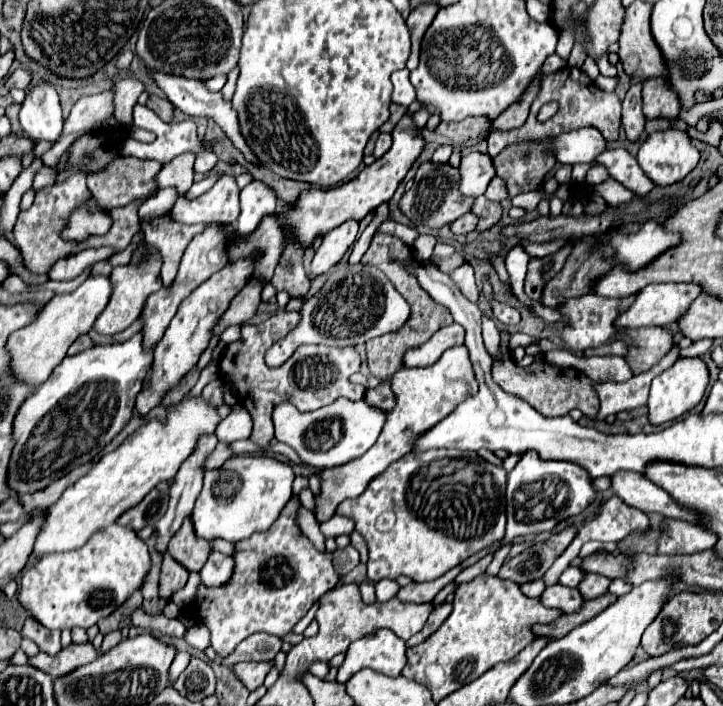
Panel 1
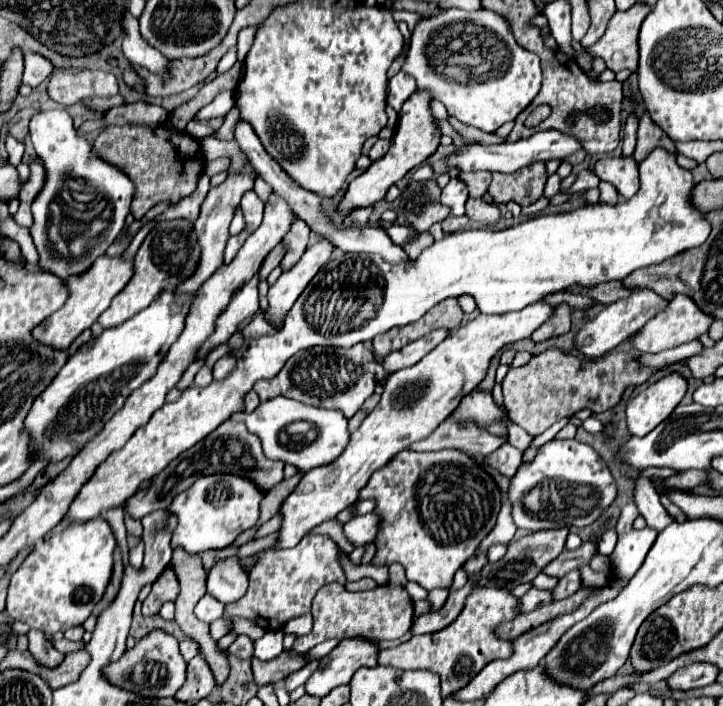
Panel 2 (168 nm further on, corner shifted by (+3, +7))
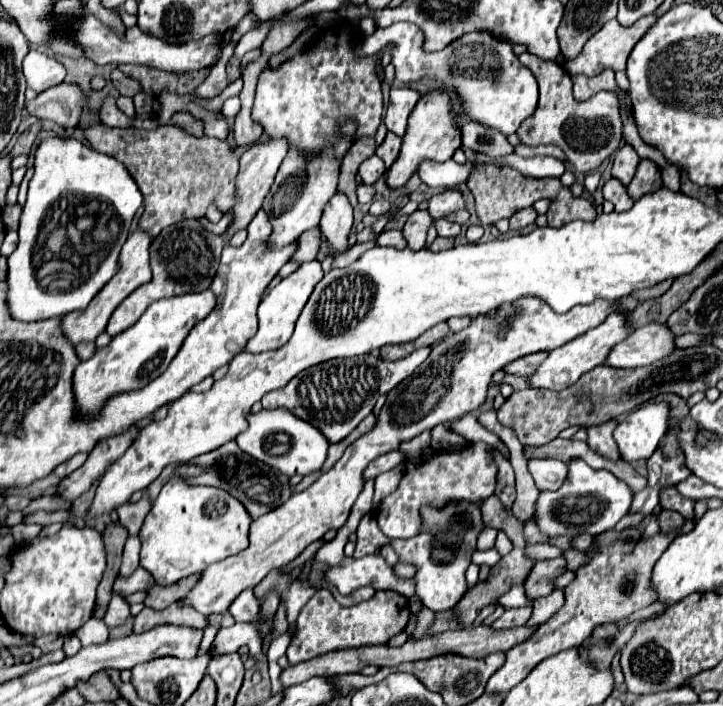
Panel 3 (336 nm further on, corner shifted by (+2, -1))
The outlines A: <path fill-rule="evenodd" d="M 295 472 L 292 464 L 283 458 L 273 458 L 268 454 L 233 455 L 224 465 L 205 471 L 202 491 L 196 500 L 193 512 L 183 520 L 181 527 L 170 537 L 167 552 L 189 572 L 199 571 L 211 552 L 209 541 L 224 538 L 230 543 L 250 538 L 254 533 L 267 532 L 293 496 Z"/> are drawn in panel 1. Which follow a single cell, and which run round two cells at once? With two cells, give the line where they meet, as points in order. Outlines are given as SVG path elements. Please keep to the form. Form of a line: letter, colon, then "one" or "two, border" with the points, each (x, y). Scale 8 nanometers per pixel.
A: two, border (191, 515), (190, 521), (193, 524), (194, 532), (208, 541)

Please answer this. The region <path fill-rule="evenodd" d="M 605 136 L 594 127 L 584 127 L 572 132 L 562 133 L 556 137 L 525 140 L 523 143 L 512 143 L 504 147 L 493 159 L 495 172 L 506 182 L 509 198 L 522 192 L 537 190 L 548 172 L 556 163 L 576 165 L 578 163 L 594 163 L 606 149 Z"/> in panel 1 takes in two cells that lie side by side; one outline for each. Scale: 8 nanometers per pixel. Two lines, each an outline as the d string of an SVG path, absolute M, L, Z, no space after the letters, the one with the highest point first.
M584 127L553 137L551 151L557 163L576 165L594 163L606 149L605 136L594 127Z
M553 137L525 140L504 147L493 159L495 172L506 182L509 198L537 190L557 163L551 151Z

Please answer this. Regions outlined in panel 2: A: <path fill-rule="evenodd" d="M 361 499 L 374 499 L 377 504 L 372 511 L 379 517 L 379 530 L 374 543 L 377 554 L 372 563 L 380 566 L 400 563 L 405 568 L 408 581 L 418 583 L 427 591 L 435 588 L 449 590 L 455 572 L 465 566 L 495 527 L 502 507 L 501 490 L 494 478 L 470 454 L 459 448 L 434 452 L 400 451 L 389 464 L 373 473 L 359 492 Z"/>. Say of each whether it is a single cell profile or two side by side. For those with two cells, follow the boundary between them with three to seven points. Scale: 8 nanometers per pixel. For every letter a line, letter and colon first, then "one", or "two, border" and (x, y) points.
A: one

